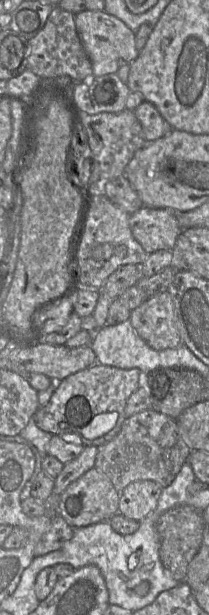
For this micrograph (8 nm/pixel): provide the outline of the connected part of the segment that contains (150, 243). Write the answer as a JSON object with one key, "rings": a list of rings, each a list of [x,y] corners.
{"rings":[[[143,206],[131,214],[129,225],[134,238],[151,254],[174,248],[182,229],[178,214],[170,209]]]}

